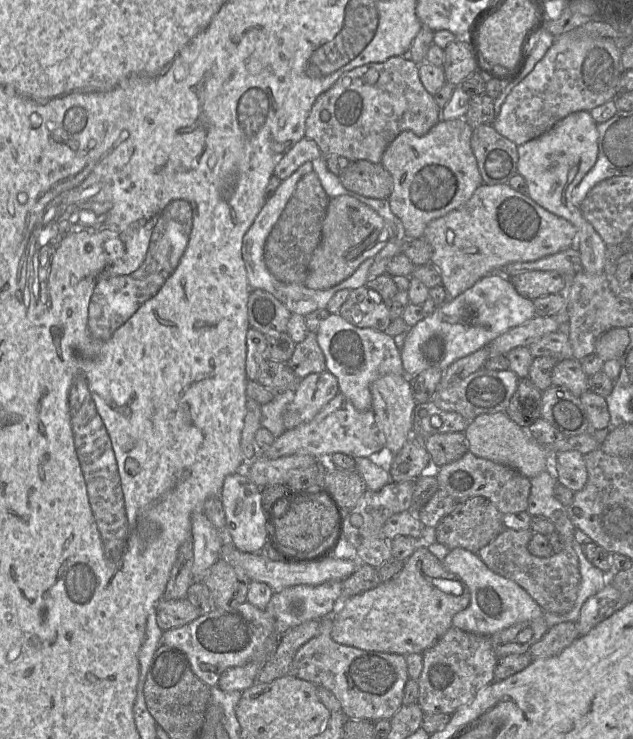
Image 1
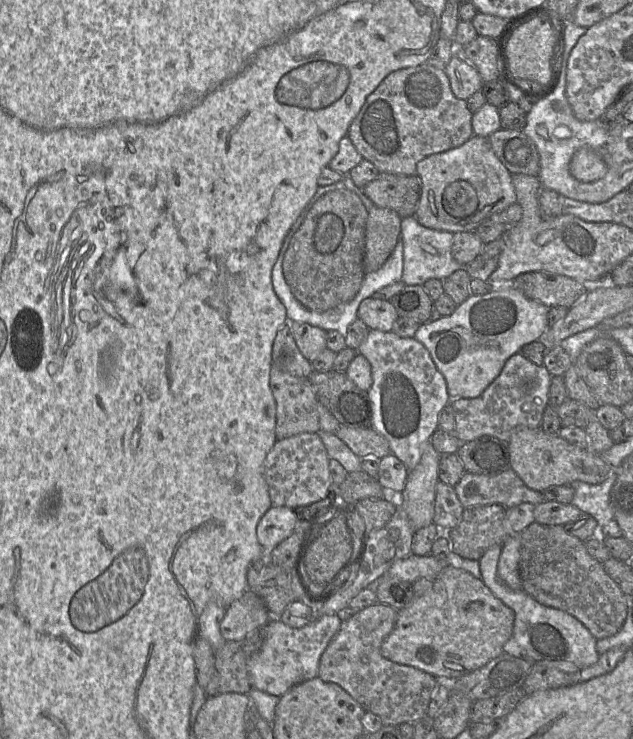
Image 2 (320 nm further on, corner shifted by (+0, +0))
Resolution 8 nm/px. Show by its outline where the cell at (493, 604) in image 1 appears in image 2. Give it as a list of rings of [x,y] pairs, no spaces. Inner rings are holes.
[[[494,545],[478,561],[481,580],[515,614],[513,633],[503,646],[504,652],[531,664],[542,662],[567,673],[579,672],[595,664],[600,656],[597,639],[579,620],[563,610],[540,604],[523,589],[514,590],[499,579],[497,567],[501,552],[502,545]]]

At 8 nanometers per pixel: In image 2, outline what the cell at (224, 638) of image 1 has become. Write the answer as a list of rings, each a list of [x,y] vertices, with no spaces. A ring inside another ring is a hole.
[[[337,614],[322,615],[301,628],[292,628],[279,618],[271,617],[263,627],[261,648],[248,660],[252,688],[281,697],[291,687],[318,677],[320,658],[329,642],[340,630],[343,622]]]

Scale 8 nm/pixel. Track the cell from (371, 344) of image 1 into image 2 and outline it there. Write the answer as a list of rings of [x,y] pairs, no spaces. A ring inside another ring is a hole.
[[[370,329],[366,339],[356,351],[371,365],[372,385],[368,390],[371,428],[388,441],[391,454],[400,459],[410,471],[419,463],[423,445],[430,441],[432,434],[438,429],[441,410],[450,403],[446,381],[438,371],[429,351],[414,338],[401,338],[392,331],[381,332]]]

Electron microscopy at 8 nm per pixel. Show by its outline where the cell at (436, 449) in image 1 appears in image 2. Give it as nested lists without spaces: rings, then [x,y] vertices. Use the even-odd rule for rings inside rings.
[[[491,436],[462,443],[456,454],[468,473],[494,476],[511,469],[508,442]]]

